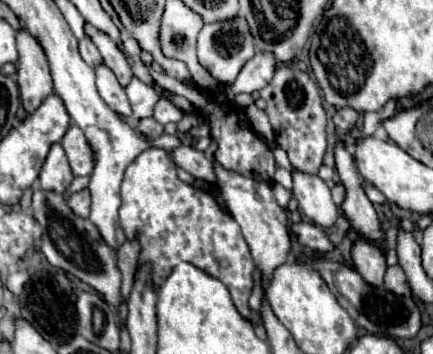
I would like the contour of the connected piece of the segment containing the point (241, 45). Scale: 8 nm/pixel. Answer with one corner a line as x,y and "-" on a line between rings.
235,18
231,22
203,26
203,30
197,36
197,58
199,58
201,66
205,66
205,70
215,78
215,82
223,84
223,86
233,84
239,70
243,68
243,64
249,58
253,58
253,54
255,54
253,38
251,38
249,26
241,18

